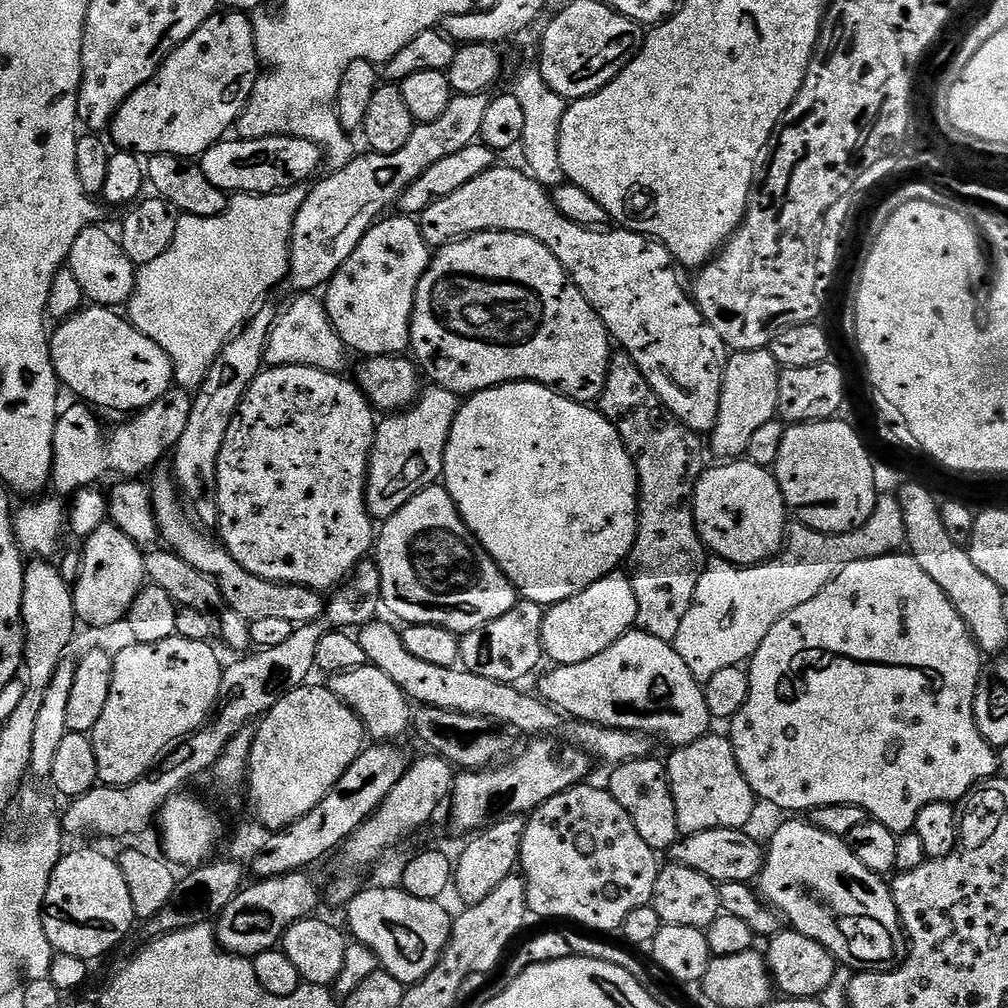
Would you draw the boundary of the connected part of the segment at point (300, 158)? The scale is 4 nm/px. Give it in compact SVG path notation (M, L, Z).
M267 136L257 140L225 138L204 151L198 163L202 174L206 174L218 190L229 194L270 196L273 192L287 192L303 185L303 180L311 181L320 164L322 168L322 153L317 144L297 136Z

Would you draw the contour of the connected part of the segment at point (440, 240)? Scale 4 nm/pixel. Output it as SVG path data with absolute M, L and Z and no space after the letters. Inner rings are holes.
M493 166L482 174L478 174L476 178L471 178L470 182L466 182L464 186L454 190L448 197L439 197L432 204L426 206L424 212L418 216L418 223L422 230L422 238L426 238L428 247L433 250L439 250L445 244L452 243L453 240L463 240L466 236L473 236L479 232L513 232L514 234L522 234L534 238L538 242L542 242L542 246L546 246L546 250L550 250L550 254L554 254L554 258L558 258L558 262L568 272L574 283L578 286L578 290L586 298L586 302L590 302L590 306L598 314L598 318L602 318L602 322L606 326L609 337L622 349L627 356L634 358L634 366L638 366L638 370L642 370L642 378L646 378L646 382L650 382L650 386L654 390L654 394L658 394L658 398L663 404L673 412L680 421L690 430L694 430L698 434L711 433L714 422L718 422L718 402L722 402L722 378L724 371L728 365L728 357L730 350L722 342L722 338L718 334L718 330L714 330L714 326L710 326L706 322L706 318L698 310L696 301L691 295L680 285L681 273L678 271L677 265L672 259L670 250L666 250L666 246L661 244L659 240L653 240L650 236L643 236L640 232L629 232L626 228L612 226L605 230L603 227L587 228L578 222L570 222L570 218L566 218L558 210L558 206L554 206L552 201L552 192L545 188L543 184L539 184L531 174L516 168L500 168Z

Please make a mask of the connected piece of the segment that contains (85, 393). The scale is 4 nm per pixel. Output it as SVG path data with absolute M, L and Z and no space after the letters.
M85 306L67 320L59 321L57 328L60 329L57 332L55 329L50 336L52 361L61 385L76 395L73 397L97 409L109 408L112 412L135 414L142 408L149 408L158 398L162 398L162 394L166 394L169 388L173 387L172 363L166 350L162 350L158 342L146 338L146 334L139 332L131 320L121 313L120 317L116 312L119 311L108 306Z

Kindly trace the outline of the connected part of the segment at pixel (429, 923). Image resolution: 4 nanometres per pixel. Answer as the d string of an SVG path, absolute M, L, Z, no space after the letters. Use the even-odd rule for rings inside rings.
M403 887L396 888L368 888L357 891L351 900L347 901L348 908L348 928L353 932L355 943L365 944L380 960L383 971L398 978L398 982L403 984L417 984L440 960L440 955L444 952L444 947L448 945L452 938L453 917L448 916L448 912L443 908L443 903L426 898L414 898L414 894L406 894Z

